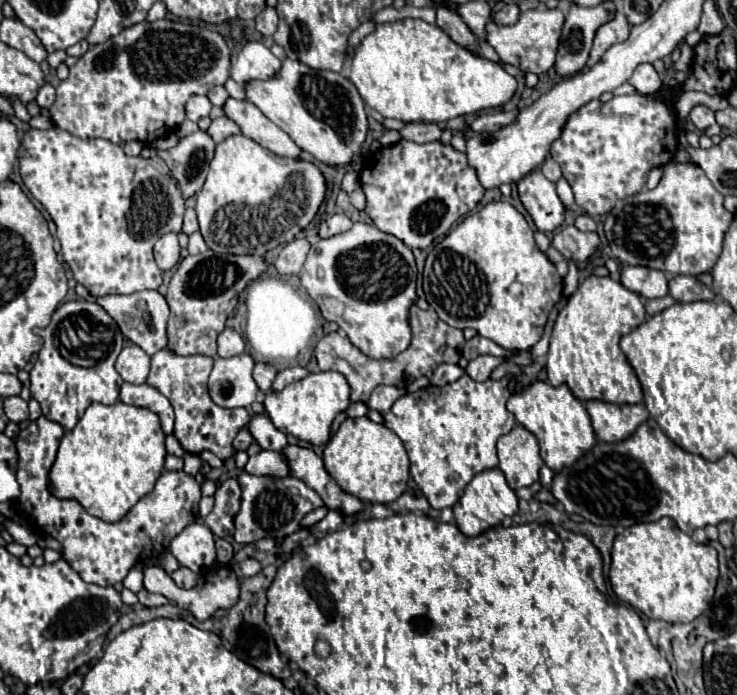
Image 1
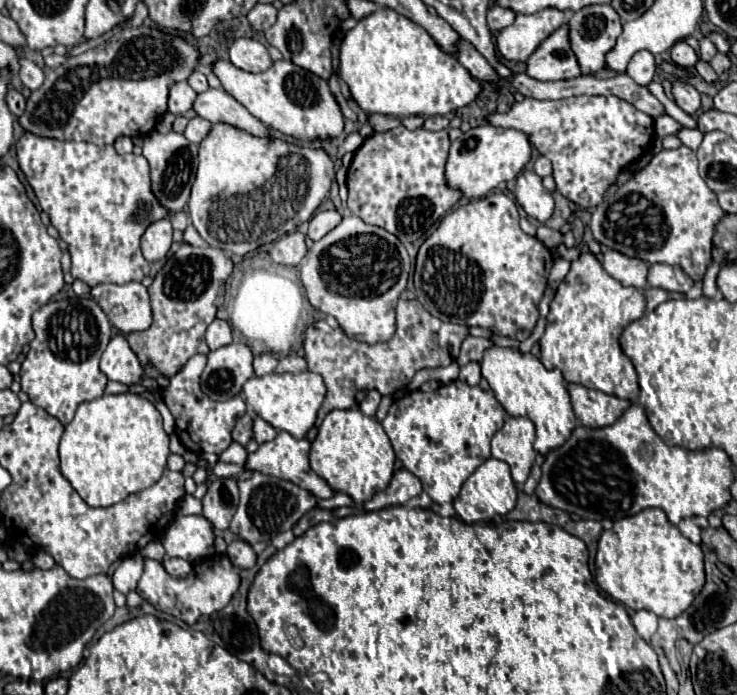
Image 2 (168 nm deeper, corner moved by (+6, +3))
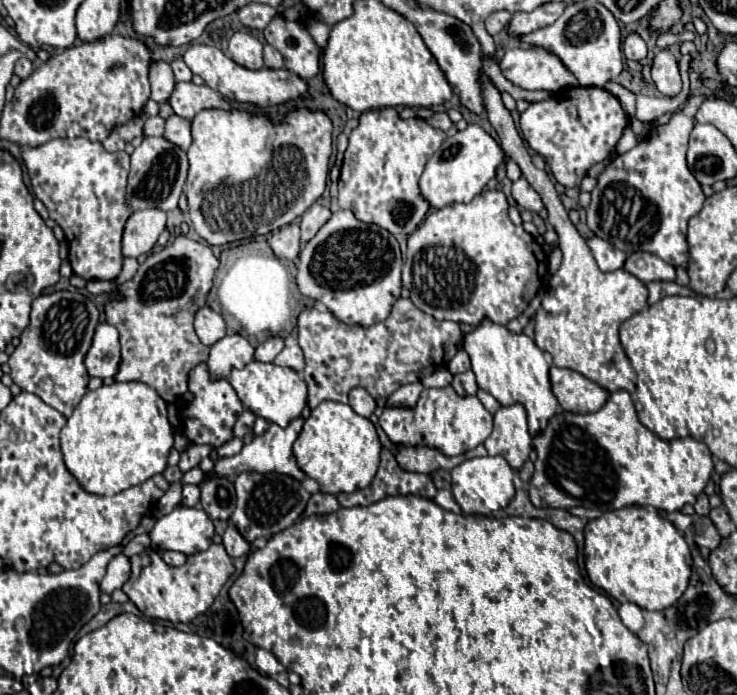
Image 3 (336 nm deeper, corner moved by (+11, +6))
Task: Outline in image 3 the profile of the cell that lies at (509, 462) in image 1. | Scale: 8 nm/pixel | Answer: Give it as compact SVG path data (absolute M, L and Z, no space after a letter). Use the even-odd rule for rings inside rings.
M500 406L492 416L494 428L484 446L490 456L504 456L514 470L520 470L532 450L532 436L528 432L524 406Z

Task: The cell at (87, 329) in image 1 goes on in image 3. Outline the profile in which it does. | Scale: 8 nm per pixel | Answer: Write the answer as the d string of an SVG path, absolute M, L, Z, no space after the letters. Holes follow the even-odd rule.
M58 290L38 296L32 302L30 324L20 334L20 344L8 360L14 384L18 384L24 392L40 396L48 406L68 418L86 394L90 376L84 366L84 356L92 344L98 316L100 314L94 302L80 292Z

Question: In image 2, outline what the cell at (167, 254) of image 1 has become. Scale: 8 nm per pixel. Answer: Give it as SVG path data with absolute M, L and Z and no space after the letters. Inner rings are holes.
M161 219L155 221L147 227L145 235L141 237L141 249L143 249L143 257L153 263L153 261L161 261L169 247L171 247L171 235L173 235L173 227L169 223L169 219Z

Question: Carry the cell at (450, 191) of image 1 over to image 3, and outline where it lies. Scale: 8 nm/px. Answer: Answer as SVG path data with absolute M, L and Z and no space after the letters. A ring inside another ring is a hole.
M396 108L368 110L360 124L350 132L338 180L338 204L352 210L354 216L368 224L378 224L390 234L410 234L418 228L428 212L418 180L428 158L440 148L446 134L428 126L422 118L402 120Z

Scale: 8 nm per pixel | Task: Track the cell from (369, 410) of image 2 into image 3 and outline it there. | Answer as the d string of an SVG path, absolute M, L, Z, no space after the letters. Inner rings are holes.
M352 388L350 390L350 406L354 408L356 414L360 414L364 418L370 418L370 414L376 408L376 402L364 388Z

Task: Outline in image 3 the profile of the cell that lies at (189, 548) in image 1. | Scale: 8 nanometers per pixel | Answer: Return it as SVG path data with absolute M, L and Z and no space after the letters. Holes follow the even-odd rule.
M178 506L156 520L150 530L152 548L158 552L176 550L186 556L208 550L214 536L214 524L202 508Z

